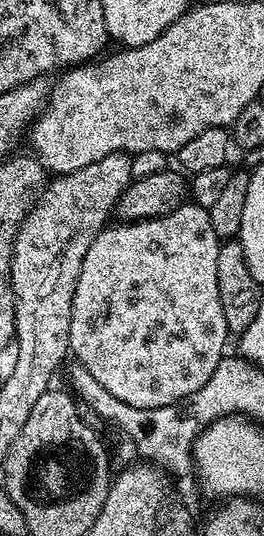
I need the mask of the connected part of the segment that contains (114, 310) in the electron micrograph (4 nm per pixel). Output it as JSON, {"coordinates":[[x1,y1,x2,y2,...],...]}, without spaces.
{"coordinates":[[194,203,150,221,112,224,93,239,73,295,69,343,74,360,85,366,109,395,117,395,129,407,152,409,180,404,209,383,229,340,217,287,220,244,207,210]]}

